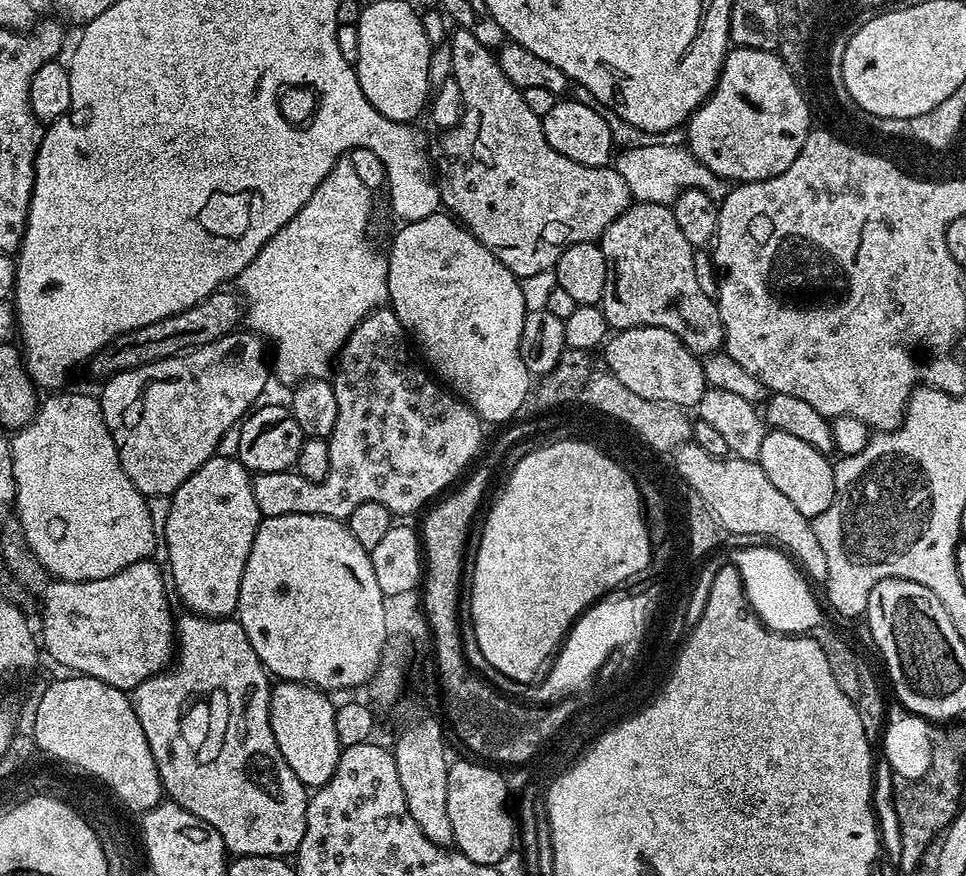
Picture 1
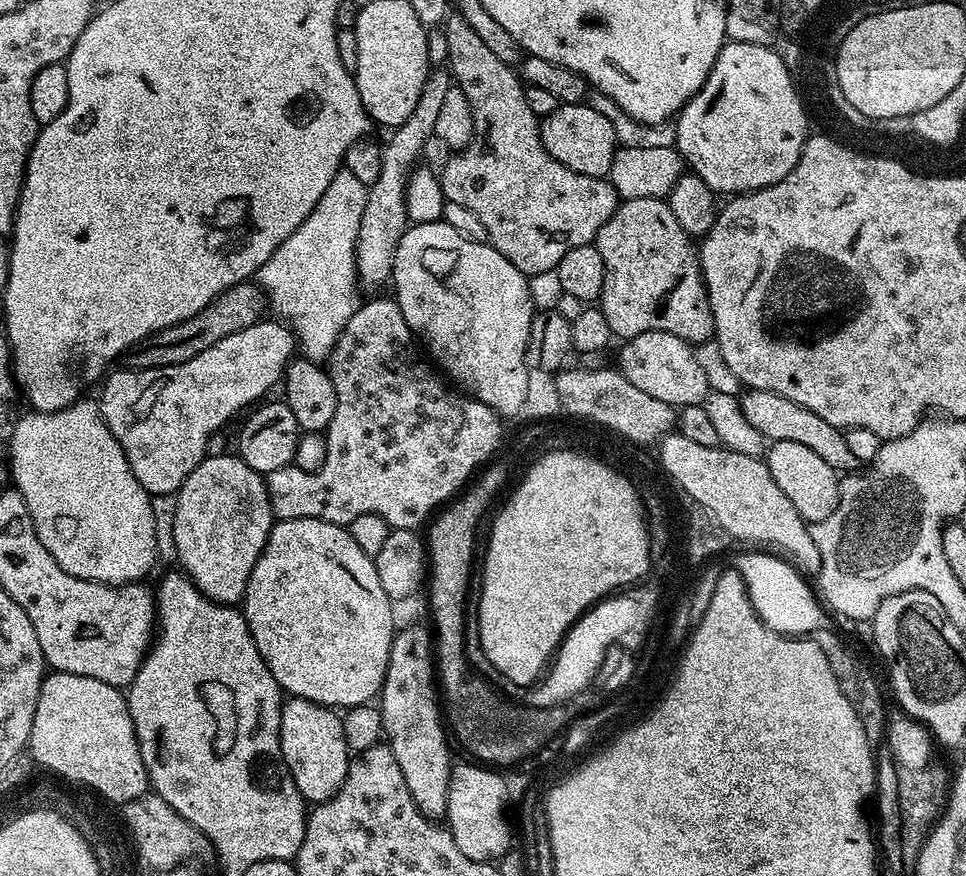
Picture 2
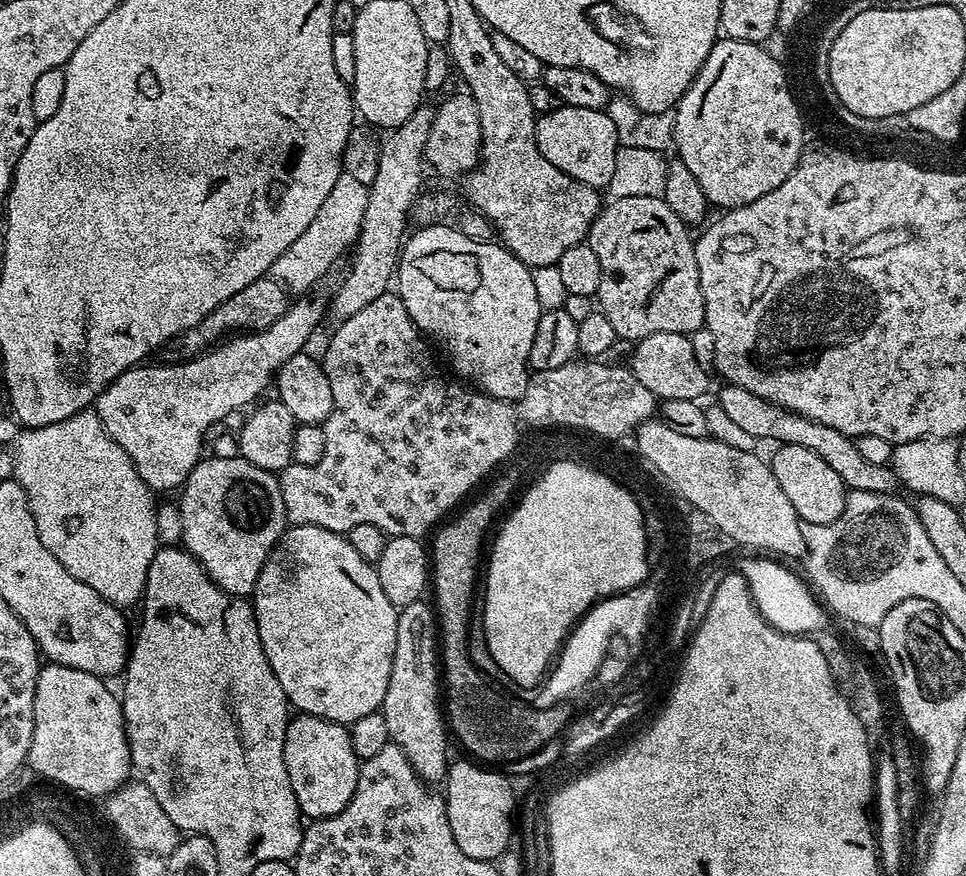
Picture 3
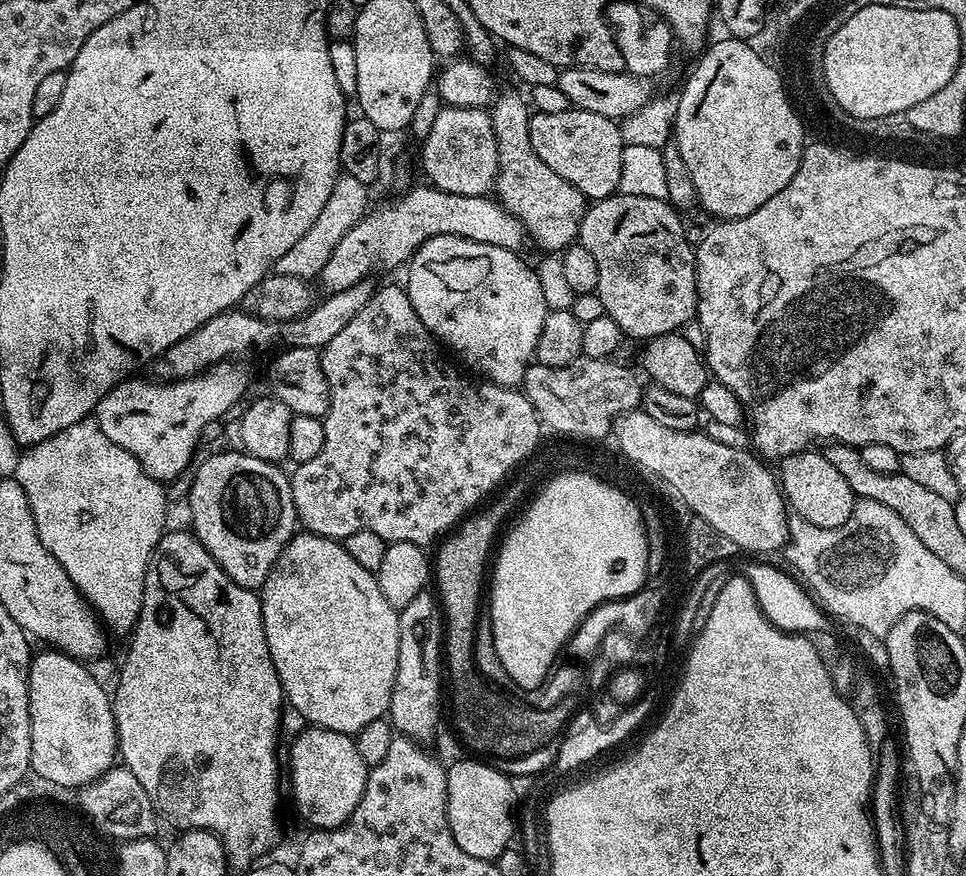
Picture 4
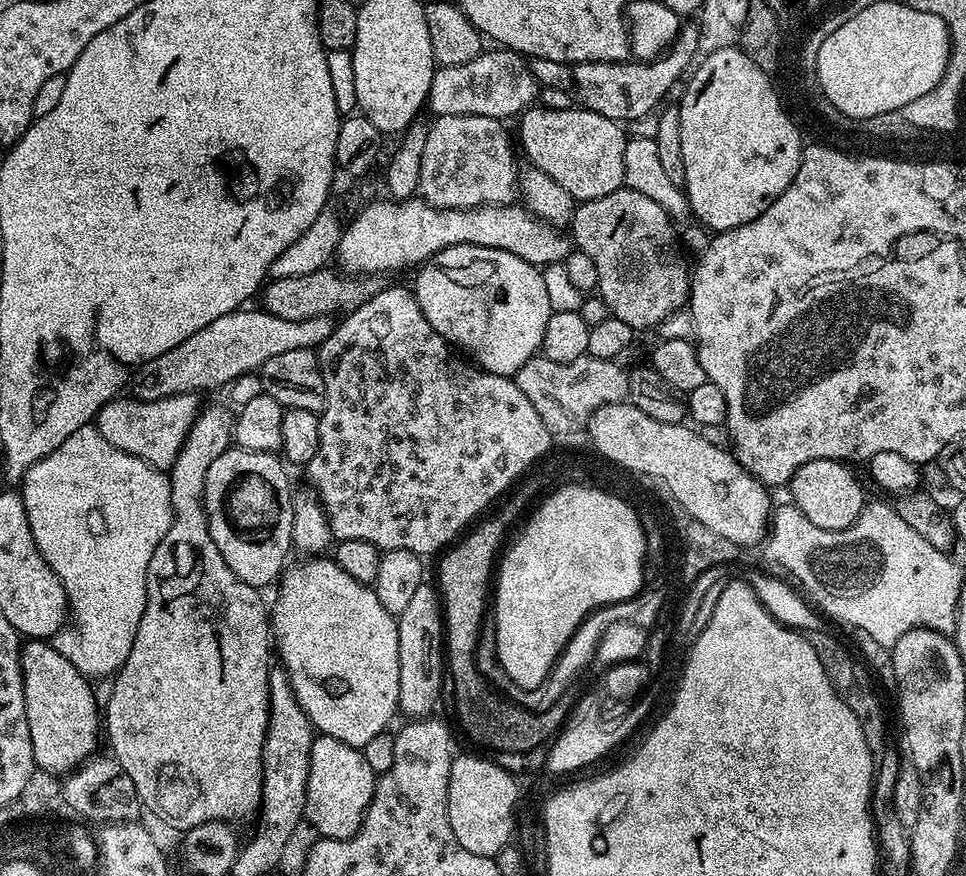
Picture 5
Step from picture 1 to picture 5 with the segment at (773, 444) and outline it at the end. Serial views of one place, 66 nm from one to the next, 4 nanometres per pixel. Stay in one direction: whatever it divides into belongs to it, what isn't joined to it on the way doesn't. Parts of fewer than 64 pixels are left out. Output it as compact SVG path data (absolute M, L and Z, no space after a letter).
M818 458L794 470L792 479L786 485L787 491L792 491L791 503L802 510L814 526L822 526L822 530L846 530L862 514L866 503L864 488L848 468L851 467L845 461Z

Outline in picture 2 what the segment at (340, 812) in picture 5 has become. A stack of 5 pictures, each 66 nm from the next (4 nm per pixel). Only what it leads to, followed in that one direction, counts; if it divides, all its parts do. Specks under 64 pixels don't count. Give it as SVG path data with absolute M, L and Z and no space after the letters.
M309 700L283 701L280 719L280 749L284 765L309 805L326 802L342 786L348 773L350 751L343 737L344 721L333 709Z

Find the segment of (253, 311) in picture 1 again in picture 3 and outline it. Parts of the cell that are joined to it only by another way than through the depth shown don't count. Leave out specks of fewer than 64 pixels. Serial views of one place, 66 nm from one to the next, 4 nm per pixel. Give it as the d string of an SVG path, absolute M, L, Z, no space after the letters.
M347 178L334 182L330 194L326 194L326 202L322 202L318 214L314 214L314 222L306 226L302 238L297 238L294 246L274 262L271 275L278 283L284 285L292 294L304 294L315 289L320 280L336 264L336 259L344 251L351 249L360 237L362 218L366 215L368 192L358 190L357 185Z

